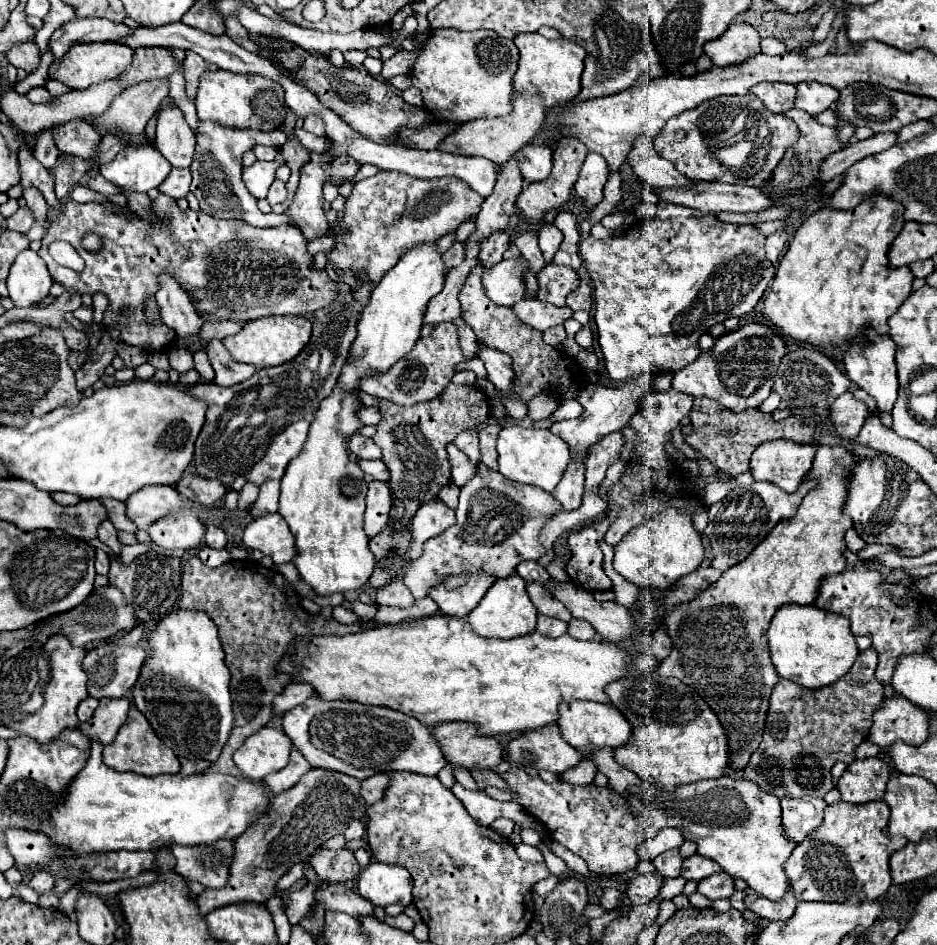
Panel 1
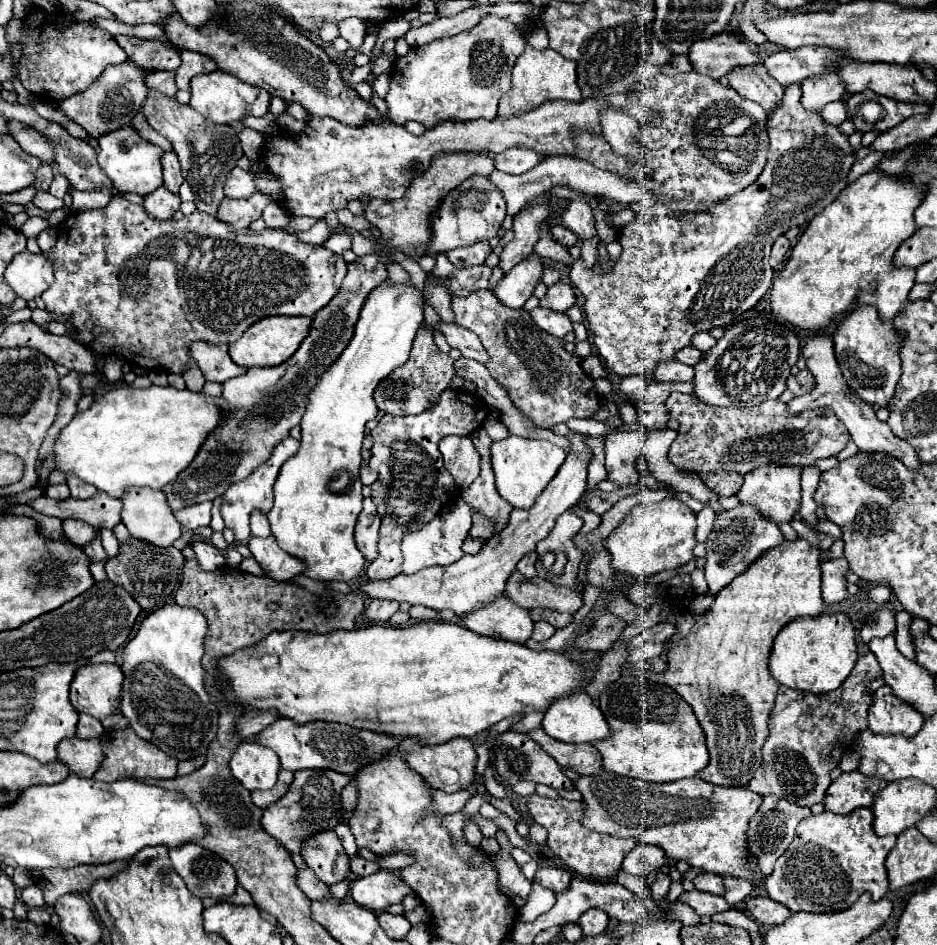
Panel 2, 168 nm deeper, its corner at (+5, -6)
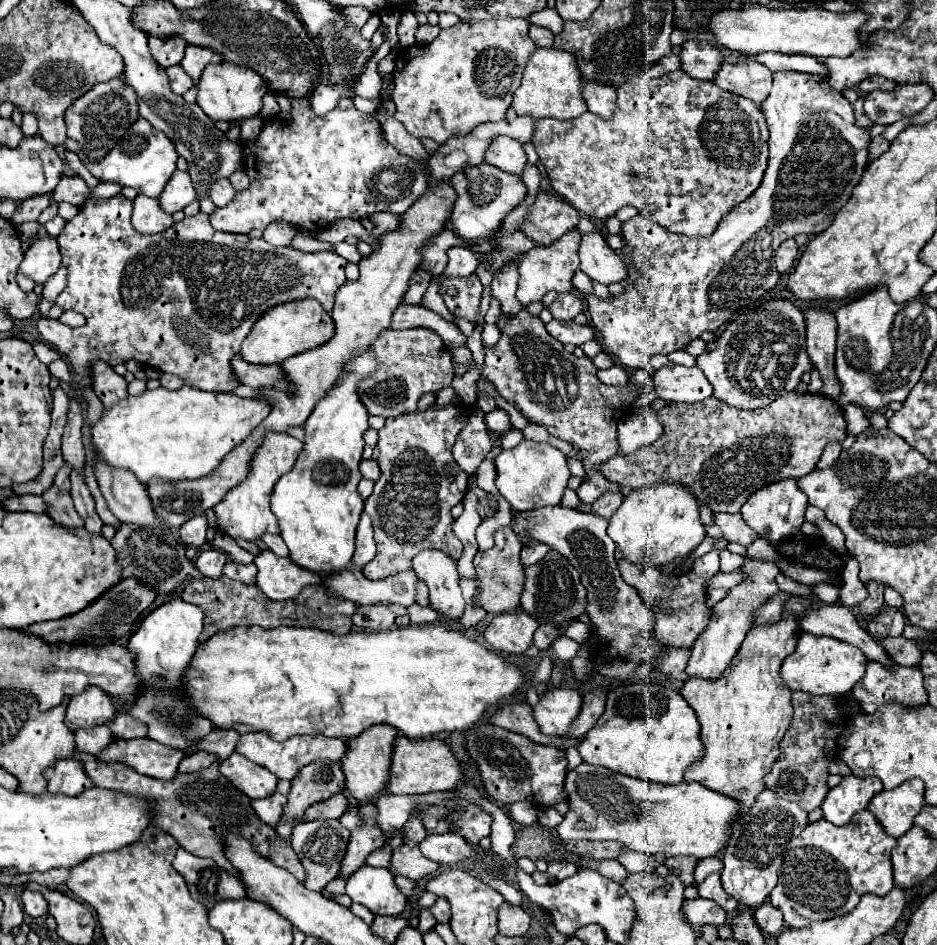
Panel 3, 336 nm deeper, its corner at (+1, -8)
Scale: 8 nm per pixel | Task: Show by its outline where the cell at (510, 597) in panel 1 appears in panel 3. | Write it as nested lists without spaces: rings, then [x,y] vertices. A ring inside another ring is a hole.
[[[514,610],[514,612],[496,614],[488,622],[484,630],[484,638],[498,652],[524,654],[532,644],[532,636],[536,628],[538,628],[536,618],[532,618],[522,610]]]

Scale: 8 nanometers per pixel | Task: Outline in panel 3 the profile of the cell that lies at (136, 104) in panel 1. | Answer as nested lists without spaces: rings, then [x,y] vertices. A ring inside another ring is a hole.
[[[170,66],[170,68],[166,70],[166,74],[168,74],[168,78],[170,78],[170,88],[172,88],[174,94],[184,94],[184,92],[194,84],[192,78],[190,78],[180,66]]]

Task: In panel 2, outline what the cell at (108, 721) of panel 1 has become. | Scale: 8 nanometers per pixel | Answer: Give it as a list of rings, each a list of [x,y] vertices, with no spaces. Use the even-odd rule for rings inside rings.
[[[68,738],[58,744],[58,760],[70,768],[70,774],[92,778],[102,762],[100,740]]]

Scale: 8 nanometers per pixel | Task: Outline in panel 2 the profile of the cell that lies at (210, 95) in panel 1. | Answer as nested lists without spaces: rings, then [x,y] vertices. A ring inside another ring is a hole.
[[[214,70],[210,74],[198,74],[196,78],[192,78],[190,84],[192,84],[192,96],[188,104],[214,124],[230,124],[234,120],[240,120],[242,116],[264,116],[270,106],[270,94],[266,90],[250,86],[222,70]]]

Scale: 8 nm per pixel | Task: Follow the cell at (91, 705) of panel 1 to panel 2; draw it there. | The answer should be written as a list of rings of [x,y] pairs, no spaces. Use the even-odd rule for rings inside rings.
[[[80,714],[78,732],[76,732],[78,738],[100,738],[102,734],[104,734],[104,728],[102,728],[100,720],[96,720],[88,714]]]

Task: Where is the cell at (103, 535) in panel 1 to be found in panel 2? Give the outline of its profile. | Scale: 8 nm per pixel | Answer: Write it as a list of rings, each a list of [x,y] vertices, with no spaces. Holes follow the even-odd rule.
[[[62,520],[62,528],[64,528],[64,534],[78,546],[88,544],[96,534],[96,530],[90,524],[80,520]]]

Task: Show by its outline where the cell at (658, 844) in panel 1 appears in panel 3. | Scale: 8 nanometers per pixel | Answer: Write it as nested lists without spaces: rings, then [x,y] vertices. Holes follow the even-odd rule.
[[[624,850],[620,854],[620,864],[630,872],[630,874],[638,874],[638,872],[654,872],[662,862],[662,856],[650,856],[650,854],[640,854],[636,850]]]

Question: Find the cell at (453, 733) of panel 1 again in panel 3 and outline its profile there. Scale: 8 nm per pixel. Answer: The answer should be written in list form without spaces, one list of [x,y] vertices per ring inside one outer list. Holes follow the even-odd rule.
[[[406,736],[396,738],[392,756],[392,776],[388,782],[390,794],[428,794],[440,790],[454,790],[462,784],[464,770],[456,760],[452,748],[442,740],[408,740]]]

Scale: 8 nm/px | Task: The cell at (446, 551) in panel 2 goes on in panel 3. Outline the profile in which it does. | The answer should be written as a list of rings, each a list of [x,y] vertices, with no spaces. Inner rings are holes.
[[[422,550],[412,560],[414,572],[426,582],[430,590],[430,606],[444,612],[448,618],[458,620],[464,612],[464,598],[458,586],[458,566],[456,560],[444,550]]]

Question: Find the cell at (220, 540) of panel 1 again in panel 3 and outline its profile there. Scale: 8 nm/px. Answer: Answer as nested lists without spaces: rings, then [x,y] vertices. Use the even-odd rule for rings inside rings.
[[[206,548],[198,554],[196,558],[196,568],[200,570],[200,574],[208,576],[208,578],[220,578],[222,576],[222,568],[228,562],[228,556],[222,550],[216,548]]]

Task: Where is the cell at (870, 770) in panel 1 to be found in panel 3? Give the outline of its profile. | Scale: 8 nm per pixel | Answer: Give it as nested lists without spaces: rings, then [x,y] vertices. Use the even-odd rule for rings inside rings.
[[[846,776],[836,788],[832,788],[822,802],[824,818],[836,826],[848,824],[852,814],[866,808],[872,796],[876,796],[882,790],[880,780],[876,778],[858,778],[858,776]]]

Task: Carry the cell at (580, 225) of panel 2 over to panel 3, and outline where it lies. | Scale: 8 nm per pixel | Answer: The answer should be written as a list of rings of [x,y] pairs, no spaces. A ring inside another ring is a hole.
[[[598,232],[582,234],[580,242],[580,268],[600,284],[612,284],[626,278],[626,264],[620,256],[606,244]]]

